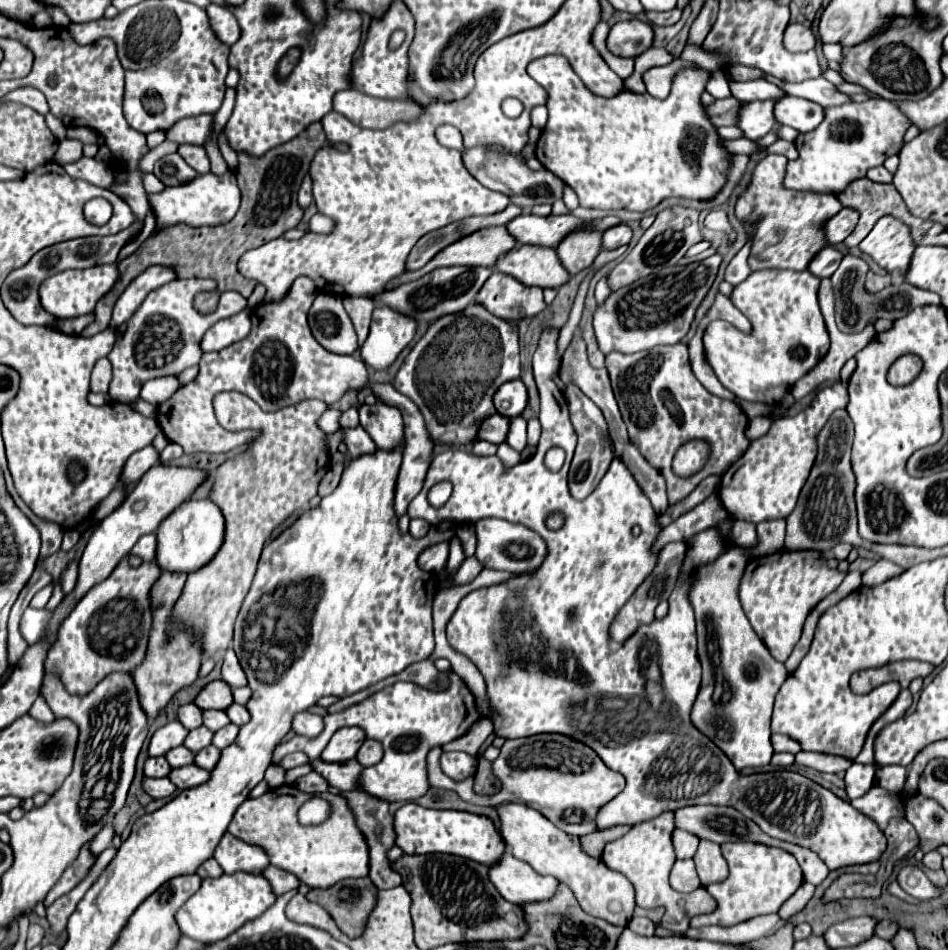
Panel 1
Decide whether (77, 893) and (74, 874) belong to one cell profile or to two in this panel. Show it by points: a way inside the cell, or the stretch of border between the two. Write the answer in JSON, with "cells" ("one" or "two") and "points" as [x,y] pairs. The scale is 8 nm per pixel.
{"cells":"two","points":[[46,908],[52,905],[56,899],[74,889],[88,874],[90,867],[96,862],[96,858]]}

